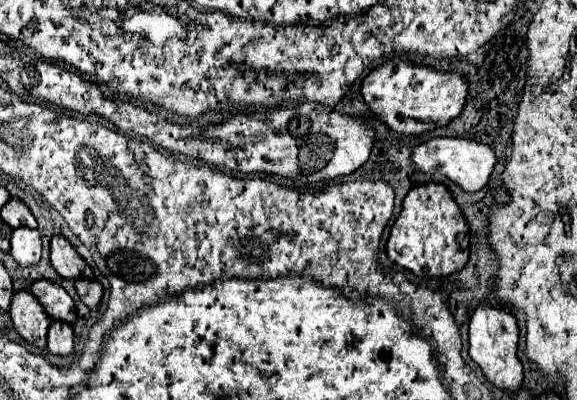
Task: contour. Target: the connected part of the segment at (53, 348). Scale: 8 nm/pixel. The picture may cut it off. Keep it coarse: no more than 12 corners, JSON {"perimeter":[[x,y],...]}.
{"perimeter":[[52,320],[48,350],[70,356],[74,348],[72,326]]}

